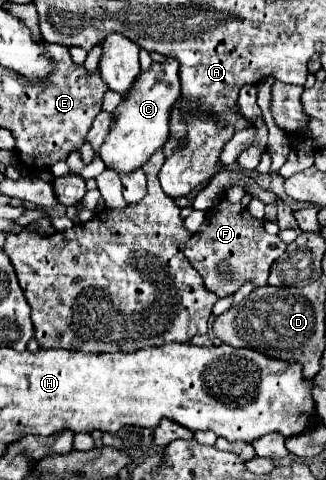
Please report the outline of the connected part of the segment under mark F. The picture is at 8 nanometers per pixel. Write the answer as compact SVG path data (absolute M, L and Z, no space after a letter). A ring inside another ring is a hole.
M219 200L207 210L203 224L187 242L185 256L199 270L205 288L217 294L217 298L225 298L233 296L245 282L253 282L255 290L267 286L271 264L285 252L285 248L287 244L279 236L267 234L263 222L253 218L245 206Z

